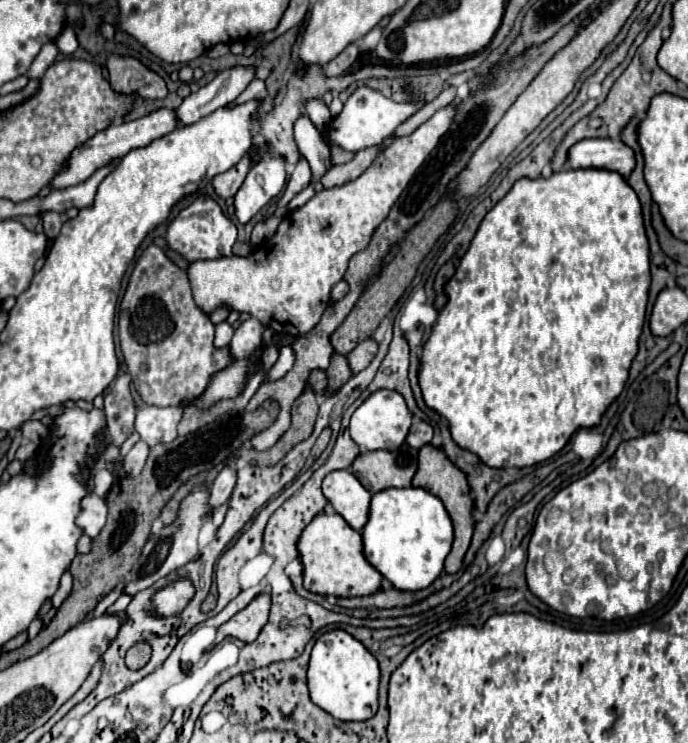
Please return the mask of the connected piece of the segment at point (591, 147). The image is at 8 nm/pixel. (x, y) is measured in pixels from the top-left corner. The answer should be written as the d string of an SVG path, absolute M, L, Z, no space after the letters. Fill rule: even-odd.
M593 138L579 140L567 152L567 164L571 168L603 168L629 176L635 168L635 154L621 140Z

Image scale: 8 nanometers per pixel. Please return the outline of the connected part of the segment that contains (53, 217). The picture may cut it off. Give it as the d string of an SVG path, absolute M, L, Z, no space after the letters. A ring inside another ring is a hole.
M45 212L41 220L43 220L43 232L45 232L45 236L47 236L49 240L57 238L57 234L59 234L59 230L61 230L61 224L63 224L61 214L57 214L57 212Z

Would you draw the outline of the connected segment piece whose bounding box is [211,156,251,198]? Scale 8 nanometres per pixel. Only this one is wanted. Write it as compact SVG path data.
M245 156L245 158L241 158L233 168L229 168L227 172L217 174L217 176L211 180L215 194L217 194L219 198L231 198L231 196L239 190L239 186L243 184L243 180L245 180L249 168L251 168L251 162L249 162L249 156Z

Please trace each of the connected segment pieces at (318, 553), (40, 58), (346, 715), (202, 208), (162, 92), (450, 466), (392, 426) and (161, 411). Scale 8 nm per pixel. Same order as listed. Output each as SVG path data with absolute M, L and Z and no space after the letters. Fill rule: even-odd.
M317 514L297 540L303 564L303 586L315 594L333 596L367 596L381 588L381 574L365 560L361 534L353 530L339 514Z
M55 42L45 44L45 46L41 48L41 52L37 54L37 58L33 60L33 64L31 64L31 68L29 68L27 76L29 76L31 80L39 80L39 78L45 74L45 70L55 62L57 54L59 54L59 50L57 50Z
M329 630L317 638L309 658L309 696L337 720L369 720L377 712L379 664L373 654L345 630Z
M199 196L193 200L193 204L179 212L179 216L169 224L167 230L167 244L187 258L187 262L197 260L213 260L221 256L231 256L231 248L237 240L237 228L235 224L221 212L219 204L211 198Z
M111 54L107 58L107 70L109 70L111 88L117 90L117 92L127 92L127 94L137 92L137 96L143 96L143 98L165 98L167 96L167 84L165 84L165 80L159 74L155 74L153 70L149 70L147 66L143 66L133 56Z
M431 444L423 446L419 450L419 468L413 476L413 486L417 488L425 488L429 490L431 494L435 494L443 504L445 504L445 510L453 522L453 534L455 534L455 540L453 540L453 548L449 552L449 556L445 558L445 572L447 574L455 574L461 564L463 564L463 556L469 548L469 542L471 542L471 534L473 534L473 522L471 522L471 510L473 510L473 500L469 496L469 484L467 484L467 476L443 454L443 450L439 448L433 448Z
M377 390L373 392L351 416L349 432L351 438L365 450L397 450L409 432L411 412L399 392L393 390Z
M145 406L137 410L135 430L149 448L153 448L155 444L173 442L177 438L177 424L181 416L183 416L181 406L167 406L167 408Z

